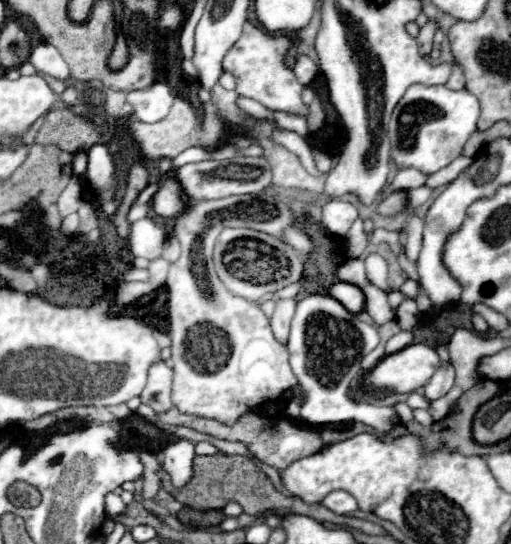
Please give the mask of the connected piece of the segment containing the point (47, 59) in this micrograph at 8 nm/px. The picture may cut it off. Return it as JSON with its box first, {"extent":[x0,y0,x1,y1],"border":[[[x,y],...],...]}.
{"extent":[28,42,70,78],"border":[[[44,42],[44,44],[38,44],[28,62],[42,74],[48,74],[48,76],[56,76],[56,78],[66,78],[70,76],[70,70],[68,70],[68,64],[64,62],[62,54],[58,52],[56,46]]]}

